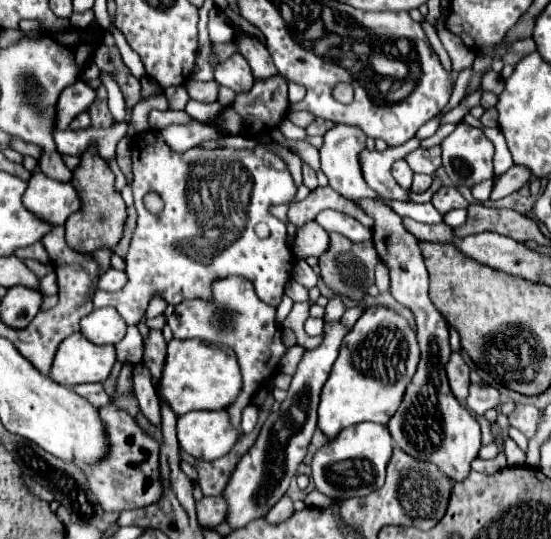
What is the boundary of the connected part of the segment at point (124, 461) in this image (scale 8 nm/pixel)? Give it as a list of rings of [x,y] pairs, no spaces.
[[[112,405],[100,407],[102,423],[106,425],[106,437],[110,437],[110,457],[104,457],[98,465],[80,467],[90,491],[96,495],[98,503],[106,513],[120,513],[124,509],[140,509],[152,505],[162,497],[162,479],[158,469],[160,443],[148,435],[132,415]]]

